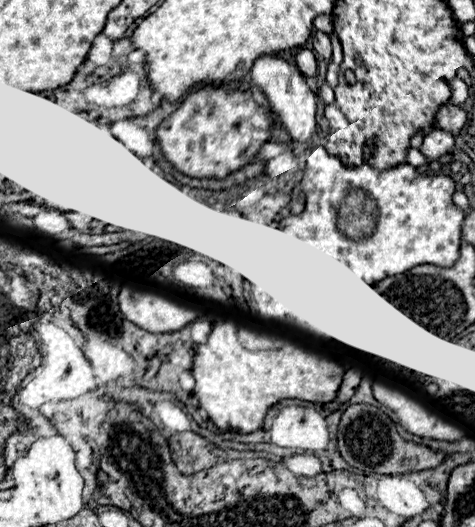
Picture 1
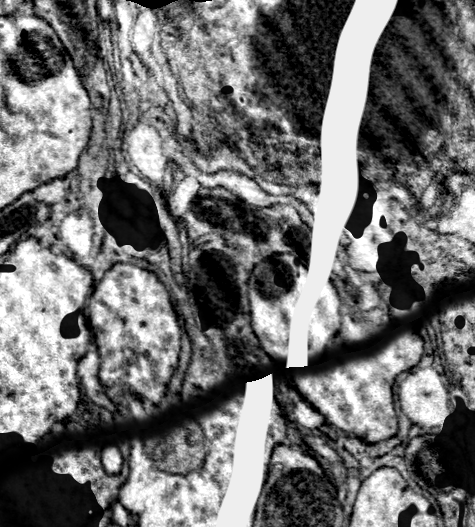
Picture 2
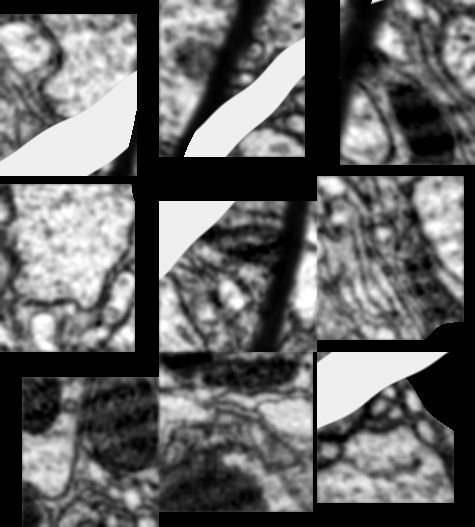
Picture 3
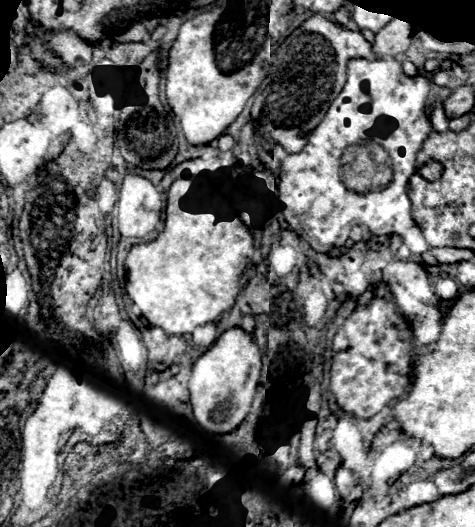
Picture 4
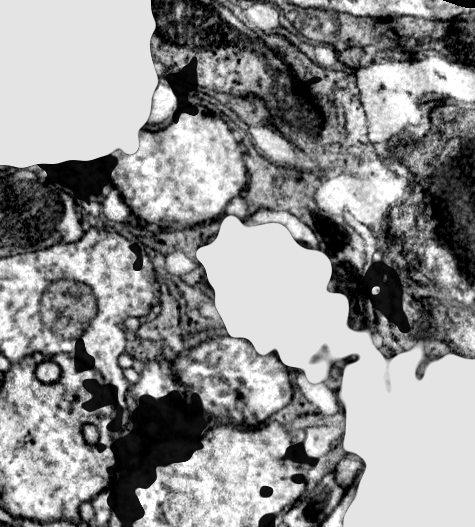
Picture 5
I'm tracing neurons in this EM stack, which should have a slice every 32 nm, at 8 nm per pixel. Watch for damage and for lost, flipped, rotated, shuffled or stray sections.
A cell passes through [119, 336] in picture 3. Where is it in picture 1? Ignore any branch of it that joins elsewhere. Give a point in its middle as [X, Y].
[26, 29]

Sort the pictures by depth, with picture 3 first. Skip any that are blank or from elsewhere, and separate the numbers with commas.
3, 1, 4, 5, 2

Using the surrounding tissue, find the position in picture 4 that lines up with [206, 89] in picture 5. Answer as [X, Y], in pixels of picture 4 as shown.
[105, 260]

